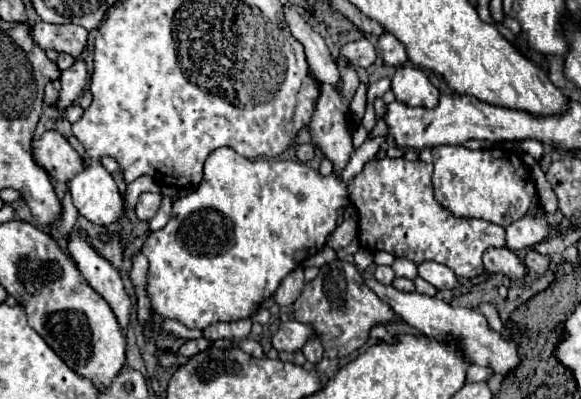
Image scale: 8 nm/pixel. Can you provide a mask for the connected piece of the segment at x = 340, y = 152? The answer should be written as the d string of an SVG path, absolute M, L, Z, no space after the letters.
M338 56L334 60L336 60L338 72L340 72L340 82L338 82L338 86L320 84L322 94L318 94L318 98L314 102L314 112L312 112L312 118L310 118L310 122L308 122L306 128L312 134L312 142L334 164L334 172L340 176L342 170L346 168L346 164L350 162L350 158L354 156L354 150L356 150L354 144L352 144L354 120L352 120L352 114L350 114L350 102L354 98L354 92L356 92L360 80L358 80L358 74L356 74L354 66L348 64L344 56Z

